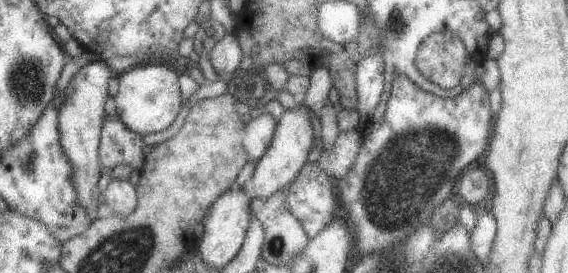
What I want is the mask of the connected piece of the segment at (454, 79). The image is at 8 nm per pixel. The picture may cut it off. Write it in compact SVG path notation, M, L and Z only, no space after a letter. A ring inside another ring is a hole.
M437 31L423 37L417 47L414 63L425 80L439 88L456 86L463 72L467 51L456 34Z

